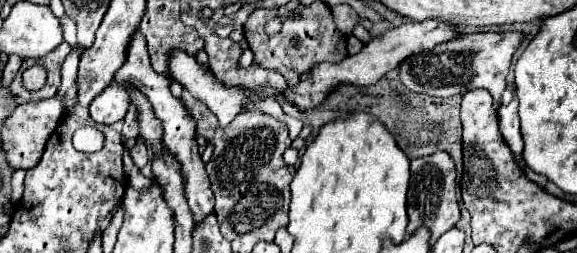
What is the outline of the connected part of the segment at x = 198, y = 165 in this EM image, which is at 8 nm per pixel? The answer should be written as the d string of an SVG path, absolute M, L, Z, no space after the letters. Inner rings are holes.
M137 32L137 36L133 36L133 44L129 46L129 56L127 56L125 64L117 70L115 82L117 82L117 84L123 84L123 86L137 88L137 90L139 90L141 94L145 94L147 100L151 102L153 112L155 112L155 118L161 120L161 126L163 126L163 138L161 138L163 150L169 152L171 156L175 156L175 160L180 163L185 179L185 195L190 210L193 213L193 220L195 220L195 224L201 224L201 222L205 220L205 216L213 214L215 198L213 198L213 192L211 192L211 188L209 188L209 178L207 178L205 164L201 159L200 153L197 152L195 122L193 122L193 118L187 114L187 110L185 110L185 106L181 104L181 100L177 100L177 98L171 94L171 90L169 90L171 80L169 80L167 76L163 76L163 74L157 74L157 72L151 68L149 54L147 54L147 44L145 44L145 38L141 36L141 32Z

